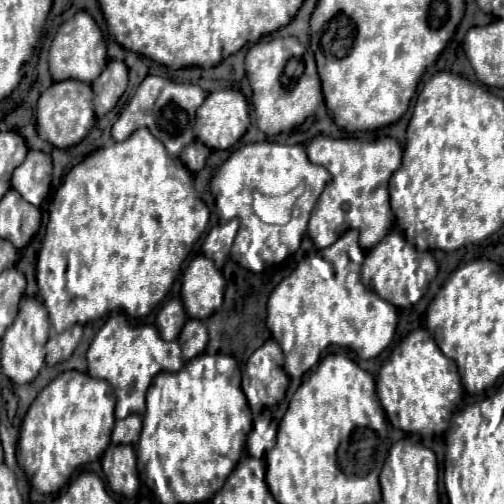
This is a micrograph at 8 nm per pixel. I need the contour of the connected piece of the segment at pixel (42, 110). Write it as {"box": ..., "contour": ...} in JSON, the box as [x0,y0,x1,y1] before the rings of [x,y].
{"box":[37,79,96,149],"contour":[[[73,79],[53,83],[37,103],[37,133],[41,139],[49,141],[57,149],[67,149],[77,145],[96,123],[93,111],[93,93],[87,83],[77,83]]]}

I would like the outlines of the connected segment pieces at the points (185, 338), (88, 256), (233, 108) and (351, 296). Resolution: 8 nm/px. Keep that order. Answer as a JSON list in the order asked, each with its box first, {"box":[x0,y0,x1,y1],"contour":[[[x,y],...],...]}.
[{"box":[177,319,207,361],"contour":[[[189,319],[177,339],[181,343],[183,361],[189,361],[197,355],[201,355],[207,347],[207,327],[199,319]]]},{"box":[35,127,209,333],"contour":[[[147,127],[137,129],[129,139],[125,139],[121,143],[113,143],[111,147],[97,149],[95,153],[91,153],[85,161],[75,165],[65,175],[61,187],[55,191],[55,197],[53,197],[53,203],[49,209],[49,223],[45,227],[45,239],[39,249],[39,255],[37,255],[37,275],[35,277],[37,277],[37,285],[39,285],[39,295],[43,299],[43,305],[49,311],[49,319],[51,319],[51,325],[55,327],[55,331],[61,333],[61,331],[73,327],[75,323],[85,325],[89,321],[97,321],[111,313],[121,313],[127,317],[147,315],[149,307],[159,303],[170,291],[175,277],[181,273],[183,261],[187,259],[189,251],[193,249],[193,243],[201,237],[201,233],[206,231],[208,223],[209,209],[197,197],[197,191],[193,189],[191,171],[181,163],[181,159],[167,155],[163,143],[159,139],[155,139]]]},{"box":[195,89,249,149],"contour":[[[219,89],[197,109],[195,135],[209,149],[233,147],[249,127],[249,105],[241,91]]]},{"box":[267,229,397,377],"contour":[[[349,229],[331,247],[307,255],[295,267],[295,271],[285,277],[271,293],[267,303],[267,327],[285,353],[285,371],[289,373],[289,377],[301,377],[303,373],[307,373],[329,345],[347,347],[361,359],[373,359],[391,343],[397,325],[397,309],[377,293],[365,289],[365,285],[361,283],[361,263],[363,249],[359,247],[359,235],[357,231]]]}]

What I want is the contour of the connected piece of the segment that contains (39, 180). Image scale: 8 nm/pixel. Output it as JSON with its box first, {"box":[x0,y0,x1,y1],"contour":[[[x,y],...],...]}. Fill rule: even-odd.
{"box":[11,151,51,207],"contour":[[[29,151],[27,159],[13,171],[11,185],[17,189],[25,201],[39,207],[49,193],[51,185],[51,157],[43,151]]]}

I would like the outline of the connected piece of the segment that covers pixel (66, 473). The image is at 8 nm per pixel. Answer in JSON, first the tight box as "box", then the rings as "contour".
{"box":[17,371,115,495],"contour":[[[65,371],[55,377],[35,397],[21,425],[17,459],[31,487],[45,495],[58,494],[79,465],[101,459],[103,451],[109,447],[115,425],[113,409],[115,393],[103,379],[93,379],[79,371]]]}

